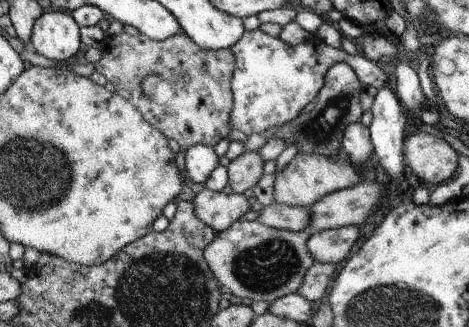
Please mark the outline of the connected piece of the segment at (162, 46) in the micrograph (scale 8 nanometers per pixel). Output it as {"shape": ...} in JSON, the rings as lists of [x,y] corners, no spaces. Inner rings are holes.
{"shape":[[[124,32],[105,36],[97,48],[102,57],[95,62],[95,70],[116,87],[117,94],[129,101],[132,99],[148,123],[163,131],[168,139],[175,139],[181,151],[190,150],[200,143],[215,147],[232,131],[230,114],[234,101],[231,81],[236,59],[231,48],[200,49],[191,36],[182,32],[164,41]],[[150,75],[158,75],[154,99],[146,97],[140,87]]]}

